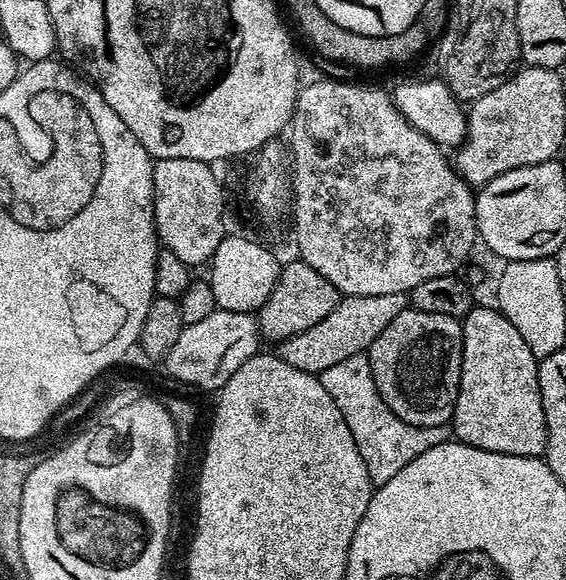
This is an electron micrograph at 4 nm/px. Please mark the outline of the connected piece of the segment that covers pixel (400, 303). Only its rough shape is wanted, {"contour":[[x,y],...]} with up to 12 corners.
{"contour":[[405,293],[346,296],[279,345],[319,374],[367,353],[409,307]]}

